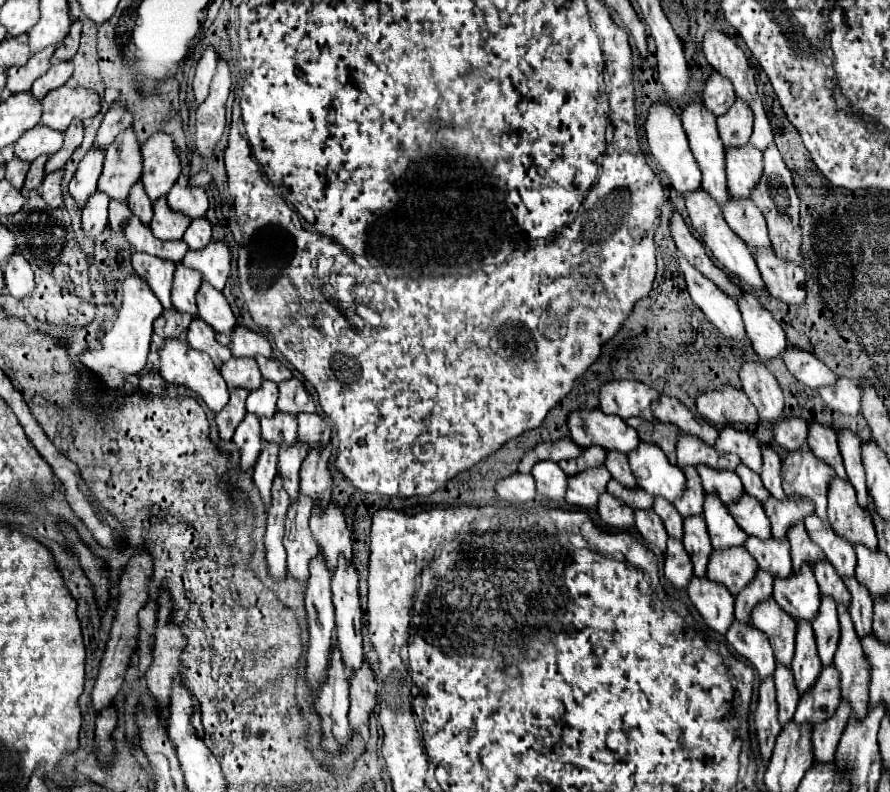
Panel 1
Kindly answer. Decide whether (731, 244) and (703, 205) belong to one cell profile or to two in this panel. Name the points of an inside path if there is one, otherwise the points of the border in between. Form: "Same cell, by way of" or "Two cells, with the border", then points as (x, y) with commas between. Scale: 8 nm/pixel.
Same cell, by way of (710, 228)

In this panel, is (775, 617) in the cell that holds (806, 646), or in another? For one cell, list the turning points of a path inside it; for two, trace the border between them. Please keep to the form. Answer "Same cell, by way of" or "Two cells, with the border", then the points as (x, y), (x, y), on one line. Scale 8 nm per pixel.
Two cells, with the border (790, 668), (790, 663), (792, 662), (795, 649), (795, 620)

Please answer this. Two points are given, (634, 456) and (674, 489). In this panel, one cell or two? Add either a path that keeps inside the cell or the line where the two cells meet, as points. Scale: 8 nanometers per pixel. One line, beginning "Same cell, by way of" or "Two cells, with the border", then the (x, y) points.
Same cell, by way of (655, 468), (674, 486)

